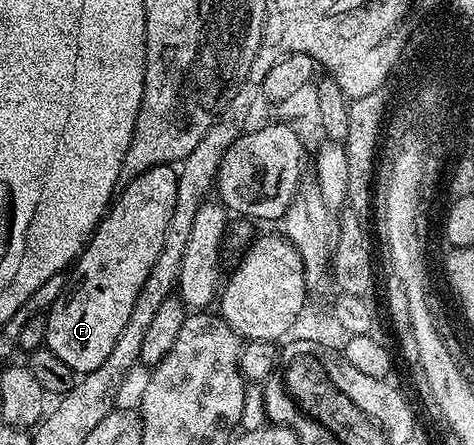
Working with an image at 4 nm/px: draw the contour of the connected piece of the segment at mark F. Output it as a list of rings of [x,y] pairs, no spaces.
[[[168,165],[148,168],[148,172],[136,176],[136,180],[132,180],[127,186],[121,187],[120,193],[111,201],[110,208],[106,211],[106,217],[94,229],[94,235],[87,242],[86,249],[78,255],[73,263],[72,271],[74,270],[74,275],[72,273],[69,275],[66,291],[54,301],[54,305],[50,307],[46,314],[45,349],[56,352],[56,356],[60,356],[60,360],[64,360],[64,364],[68,364],[68,368],[72,368],[75,375],[81,376],[100,368],[100,364],[104,364],[104,360],[108,360],[108,352],[112,352],[116,340],[120,340],[120,332],[124,332],[124,324],[128,324],[128,316],[132,316],[132,304],[136,304],[136,295],[140,292],[140,288],[144,288],[144,280],[148,280],[148,272],[152,272],[152,264],[156,264],[156,256],[160,256],[160,248],[164,245],[164,232],[168,229],[168,220],[172,220],[172,207],[176,204],[177,183],[178,171],[173,165]]]

